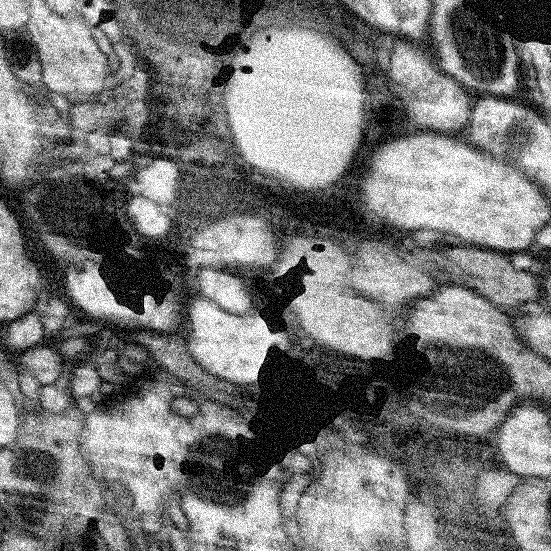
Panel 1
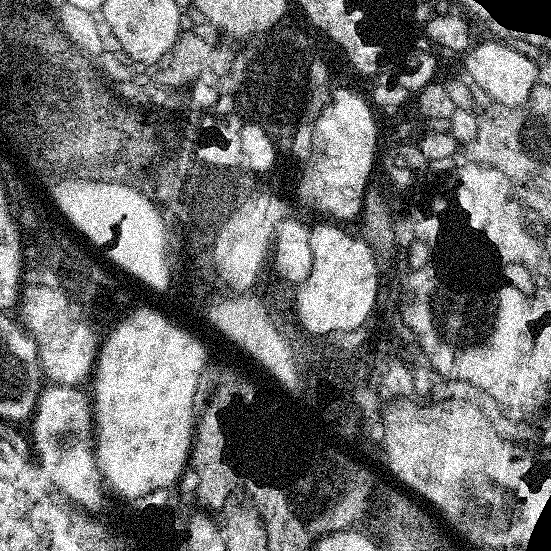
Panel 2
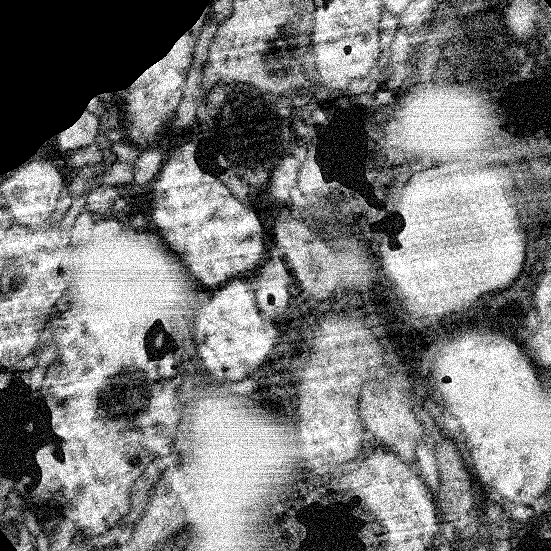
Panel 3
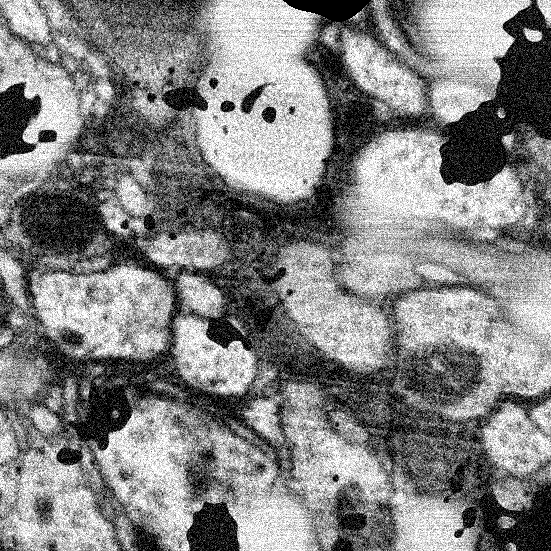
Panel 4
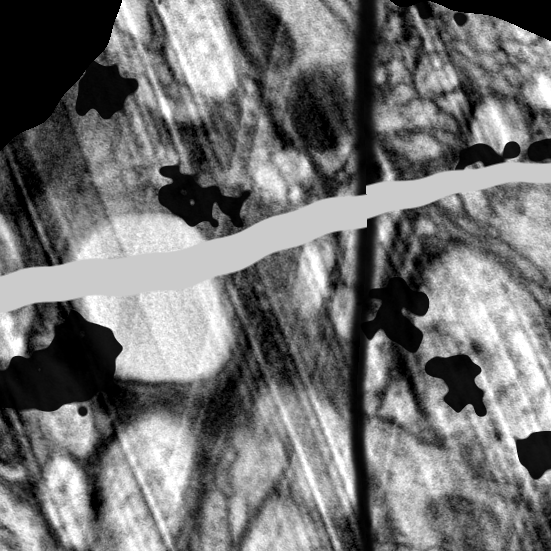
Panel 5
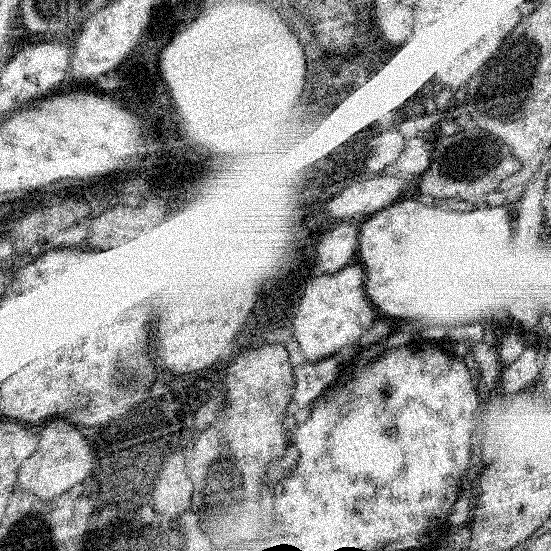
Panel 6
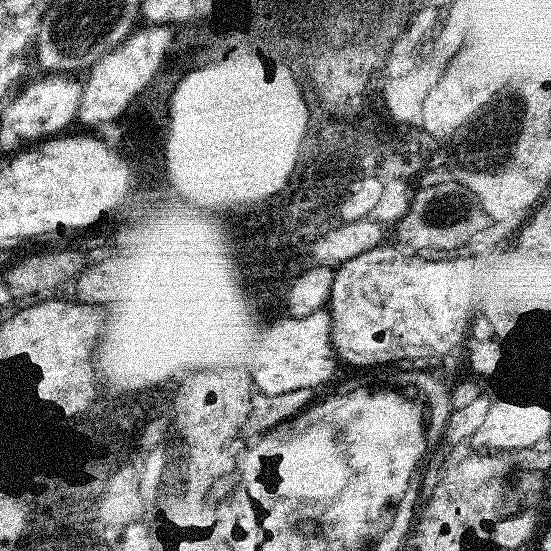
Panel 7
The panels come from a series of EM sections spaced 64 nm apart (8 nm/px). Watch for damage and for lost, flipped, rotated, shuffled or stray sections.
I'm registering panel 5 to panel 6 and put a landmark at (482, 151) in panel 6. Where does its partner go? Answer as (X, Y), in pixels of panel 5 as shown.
(317, 97)

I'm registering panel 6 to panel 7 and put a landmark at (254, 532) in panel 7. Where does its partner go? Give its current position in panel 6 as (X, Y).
(314, 509)

